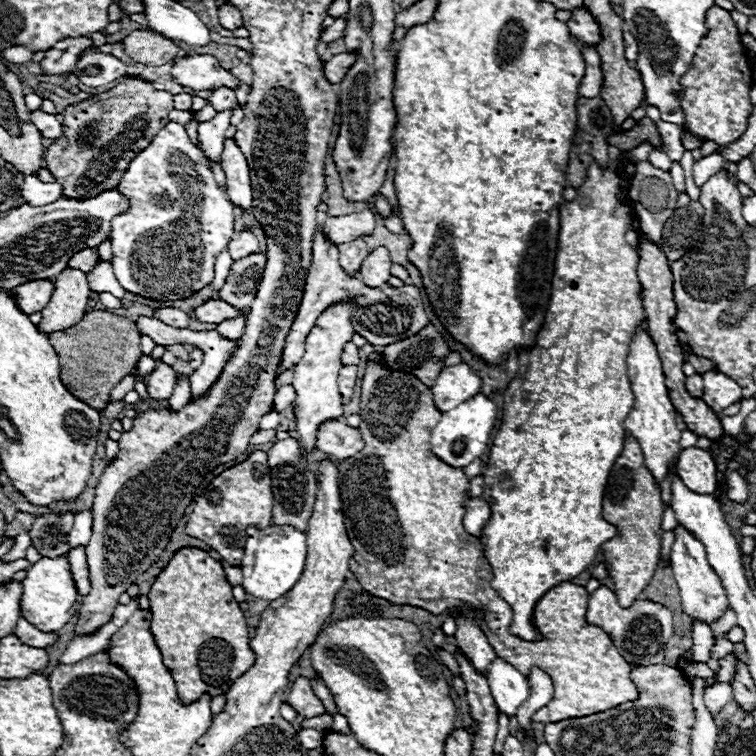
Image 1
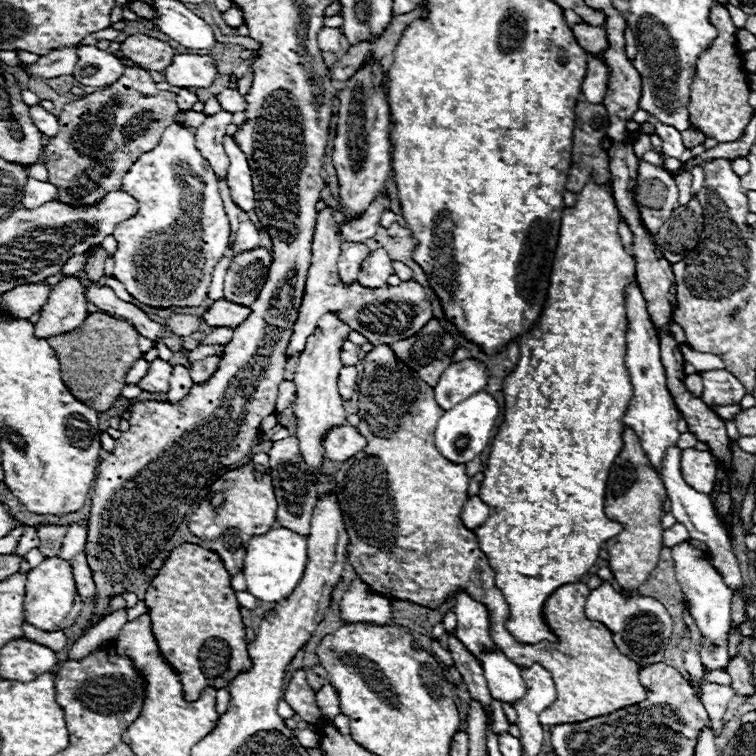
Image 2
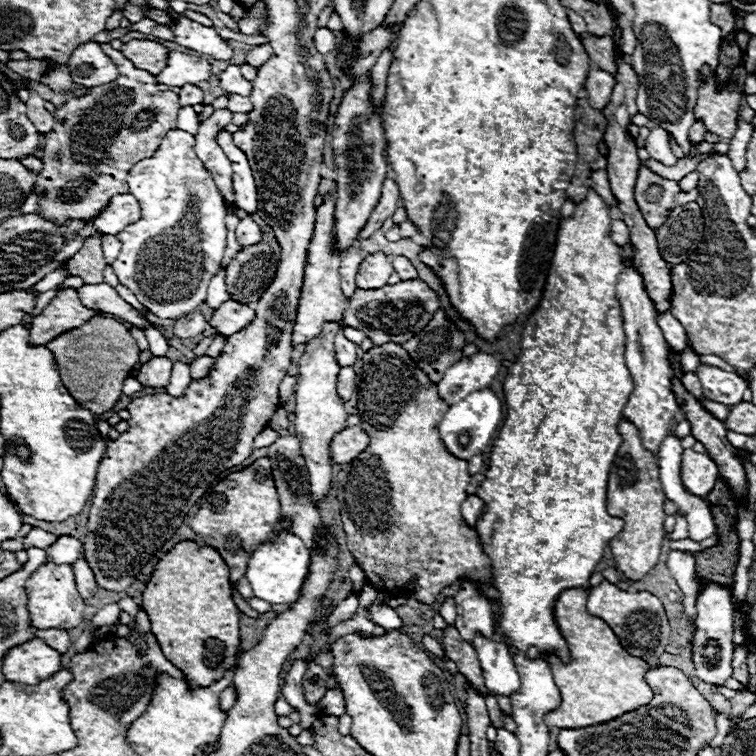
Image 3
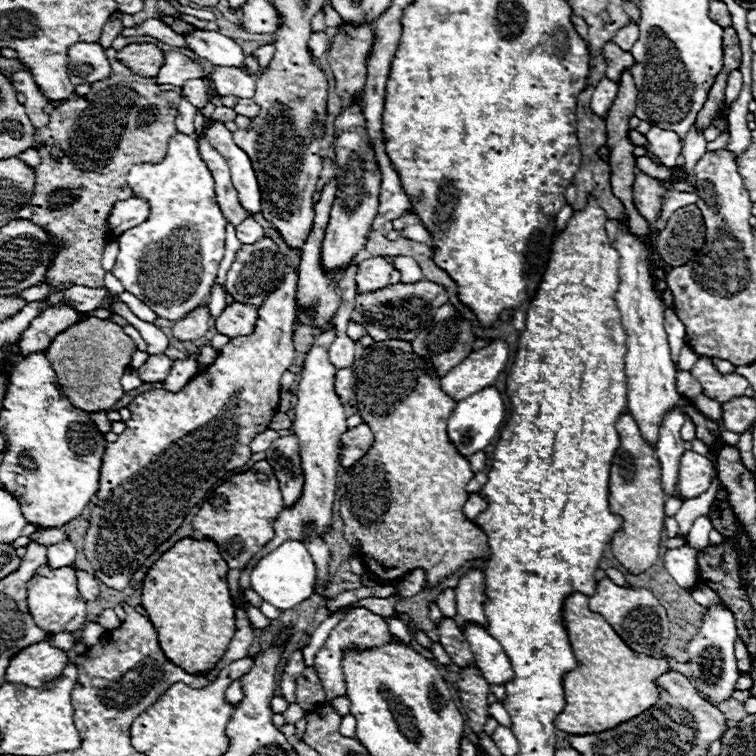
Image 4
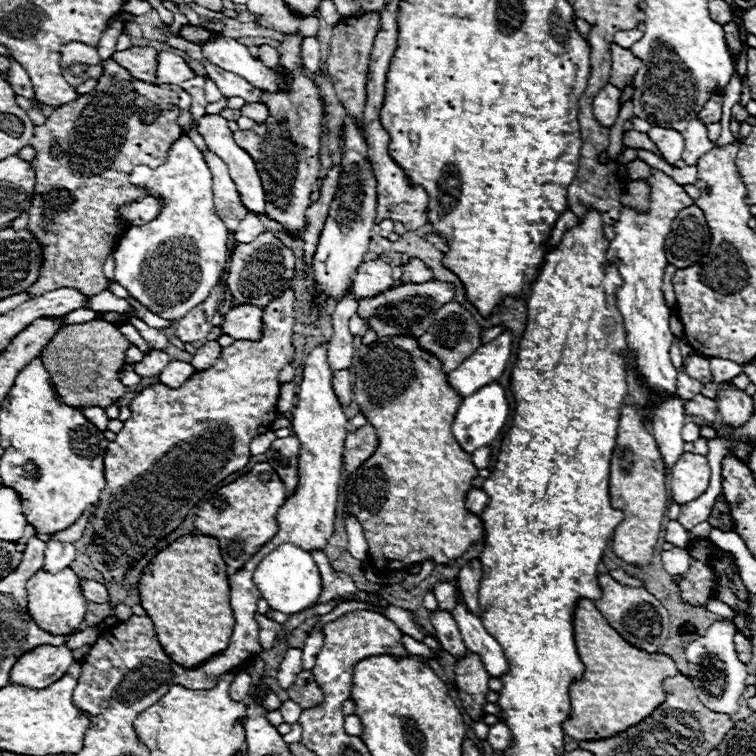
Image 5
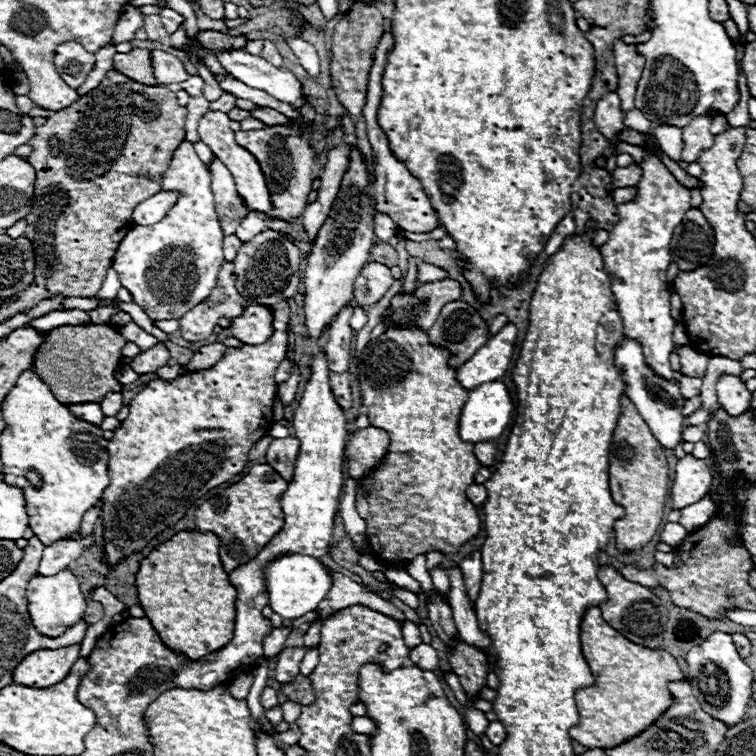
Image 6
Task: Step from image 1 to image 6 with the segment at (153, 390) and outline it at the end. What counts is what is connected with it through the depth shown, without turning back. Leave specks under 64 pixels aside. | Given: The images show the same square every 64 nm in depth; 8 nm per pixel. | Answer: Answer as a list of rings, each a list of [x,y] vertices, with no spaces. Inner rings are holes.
[[[158,342],[158,344],[152,346],[150,350],[140,352],[140,354],[130,362],[130,366],[132,366],[134,372],[138,372],[138,374],[148,374],[148,372],[156,372],[158,368],[166,366],[168,360],[170,360],[168,348],[164,346],[164,342]]]

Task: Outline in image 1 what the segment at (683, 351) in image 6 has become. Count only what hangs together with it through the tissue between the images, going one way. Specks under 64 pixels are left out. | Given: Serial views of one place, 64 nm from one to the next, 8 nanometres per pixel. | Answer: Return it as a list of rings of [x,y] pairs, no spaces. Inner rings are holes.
[[[712,370],[702,374],[704,378],[704,394],[702,400],[716,412],[720,414],[724,408],[728,408],[734,402],[742,400],[742,388],[726,374]]]

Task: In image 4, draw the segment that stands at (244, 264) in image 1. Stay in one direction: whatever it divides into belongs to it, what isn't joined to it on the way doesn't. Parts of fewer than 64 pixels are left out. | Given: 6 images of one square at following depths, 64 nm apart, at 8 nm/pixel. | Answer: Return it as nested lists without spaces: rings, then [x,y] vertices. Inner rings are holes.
[[[264,236],[254,244],[242,246],[236,252],[236,258],[234,258],[234,262],[228,270],[228,276],[226,276],[226,290],[232,294],[232,298],[236,302],[252,304],[252,306],[260,308],[264,298],[270,292],[274,292],[278,288],[278,284],[284,280],[286,272],[288,272],[288,262],[284,258],[284,254],[278,250],[278,246],[268,236]]]

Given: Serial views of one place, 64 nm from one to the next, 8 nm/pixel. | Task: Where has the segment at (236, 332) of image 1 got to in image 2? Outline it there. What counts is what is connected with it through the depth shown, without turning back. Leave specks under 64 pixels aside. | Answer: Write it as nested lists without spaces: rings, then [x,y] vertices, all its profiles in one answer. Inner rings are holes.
[[[216,328],[212,334],[206,334],[206,338],[200,344],[228,344],[232,340],[232,330],[224,330],[224,328]]]

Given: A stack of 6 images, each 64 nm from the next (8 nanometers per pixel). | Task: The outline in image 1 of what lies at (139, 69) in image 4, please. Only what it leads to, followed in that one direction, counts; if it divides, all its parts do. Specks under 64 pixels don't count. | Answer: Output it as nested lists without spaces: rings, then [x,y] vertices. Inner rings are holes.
[[[134,30],[124,38],[124,52],[134,62],[146,66],[168,64],[178,54],[178,50],[180,48],[172,40],[148,30]]]

